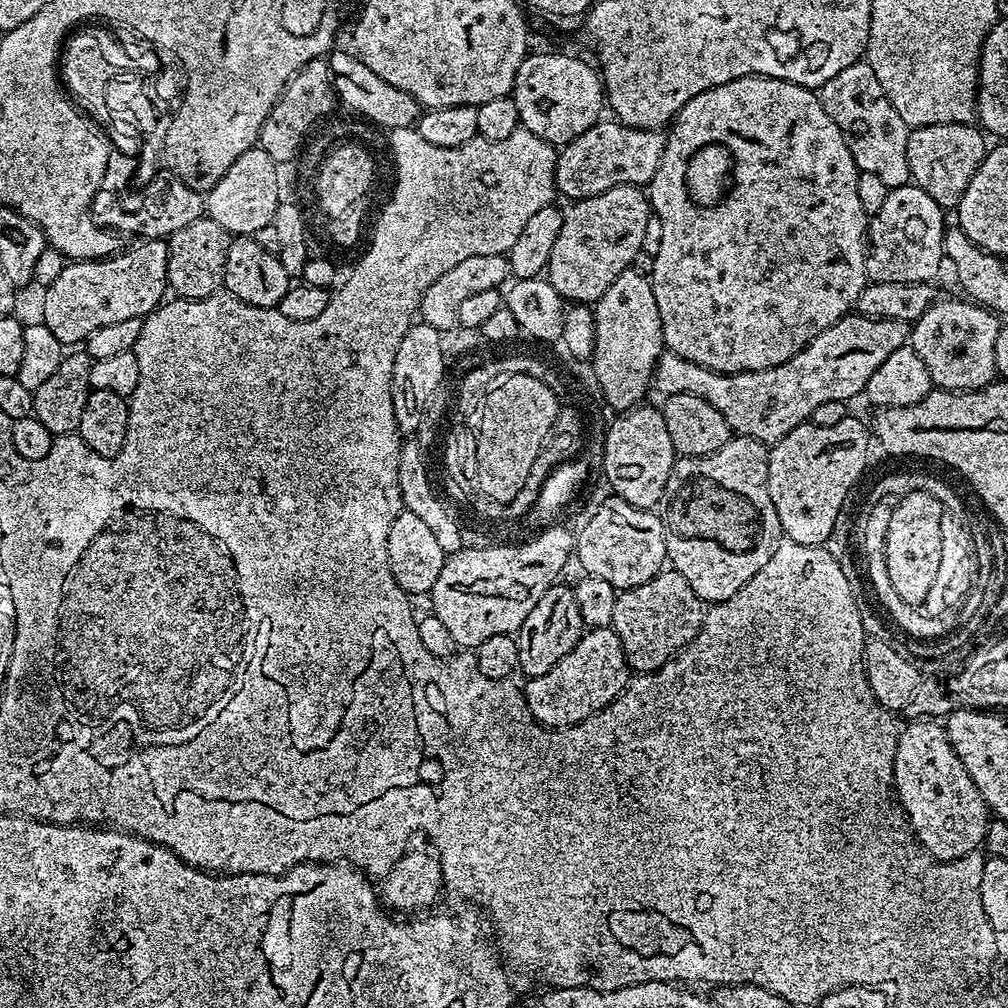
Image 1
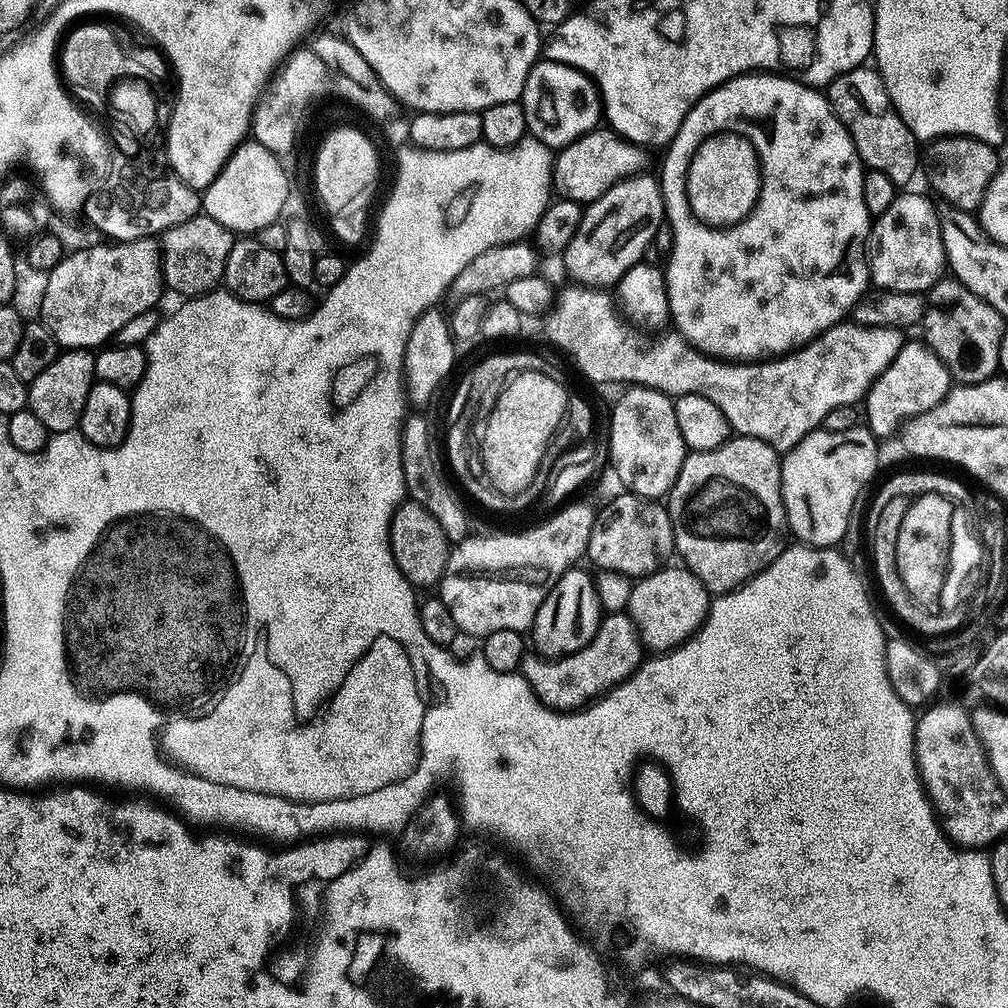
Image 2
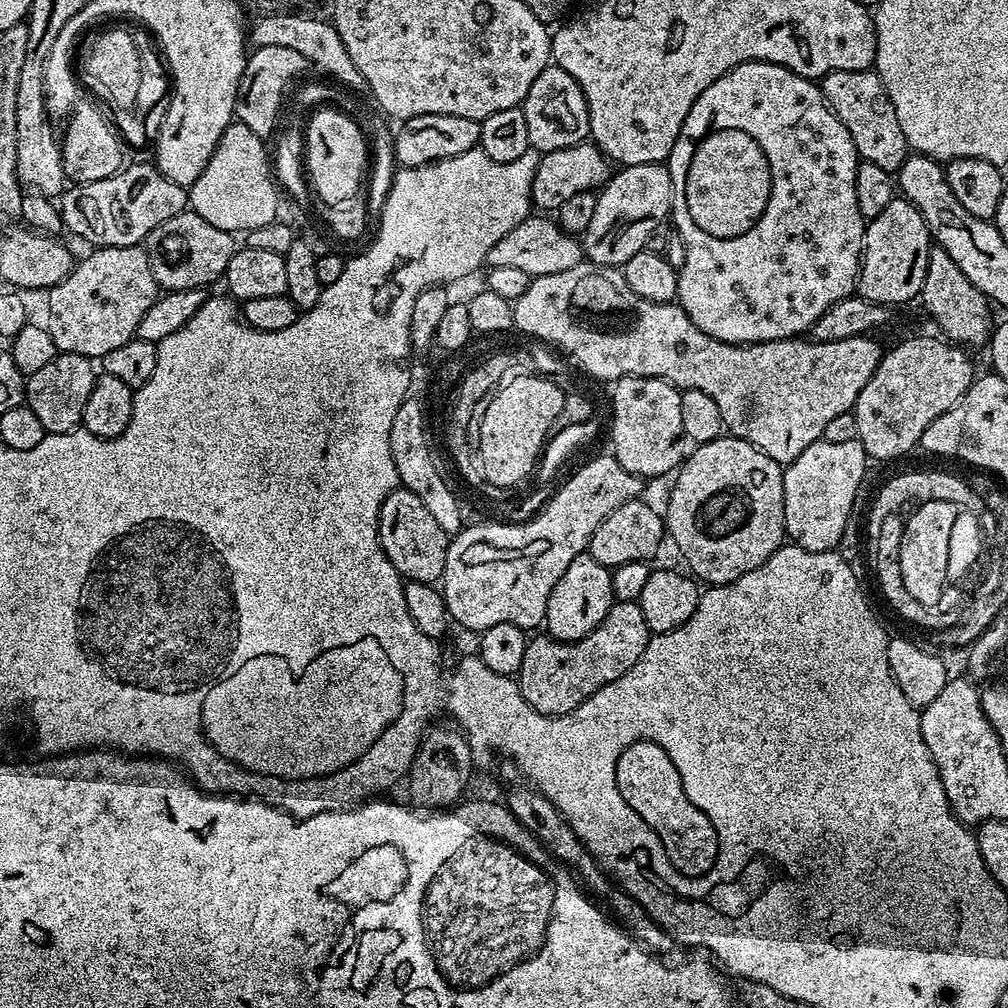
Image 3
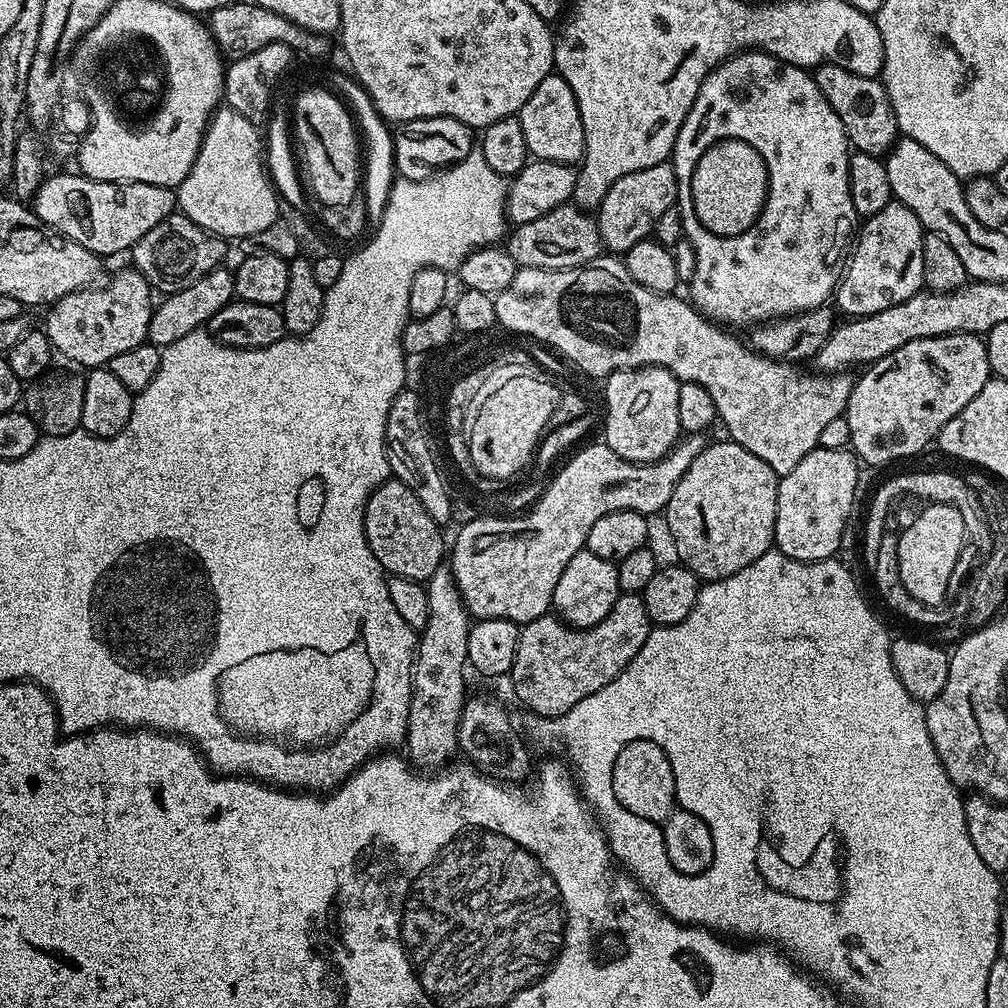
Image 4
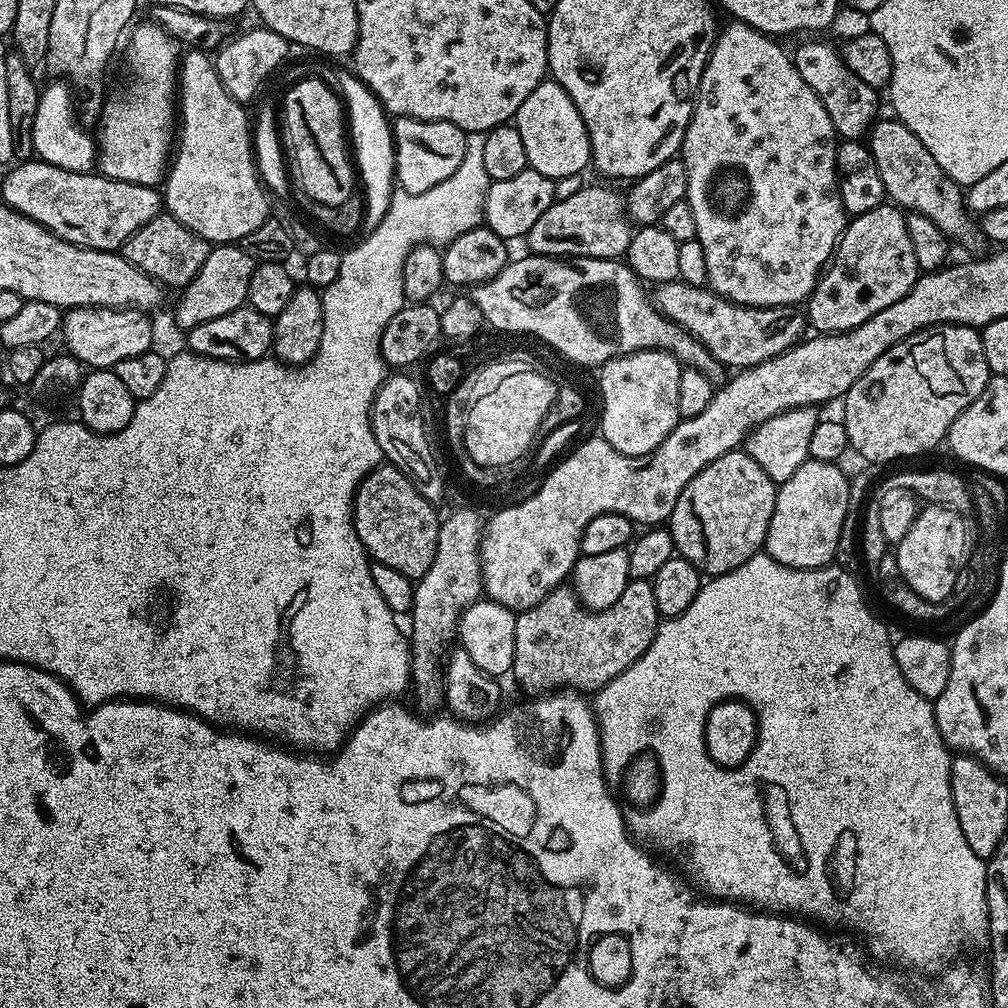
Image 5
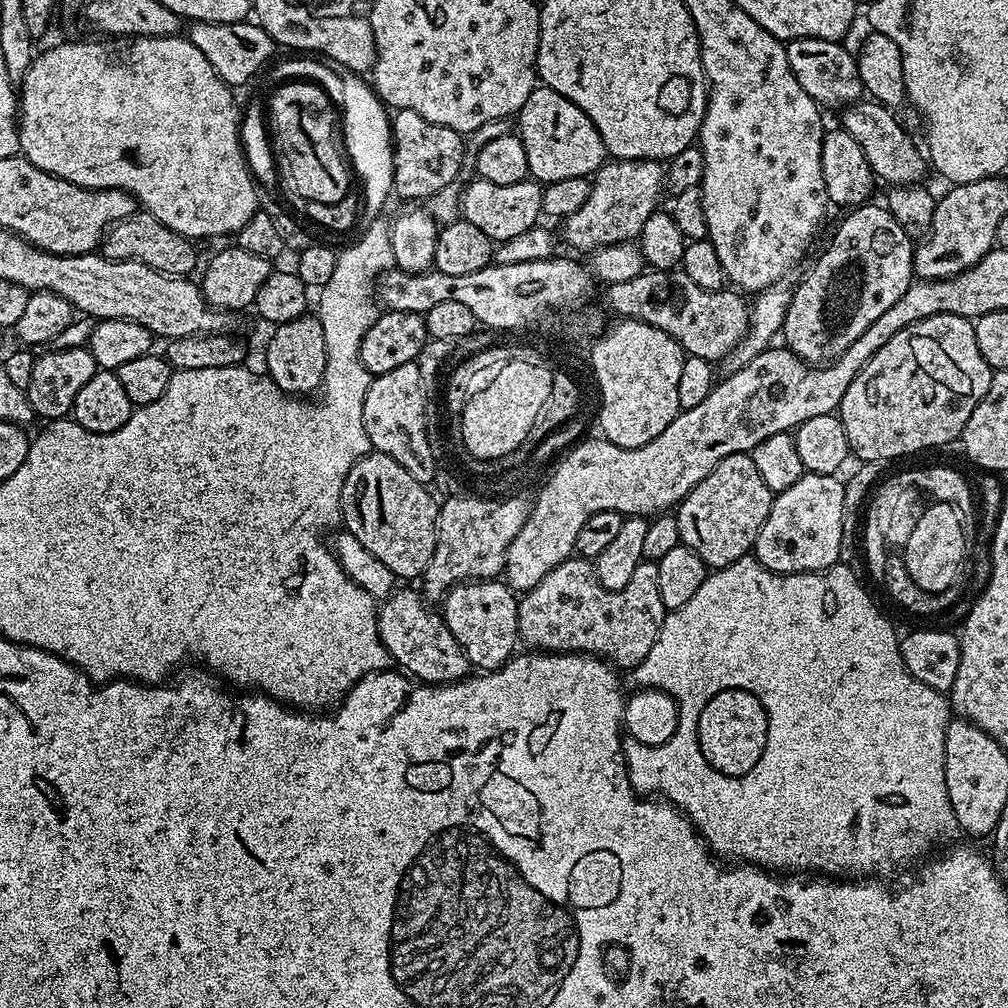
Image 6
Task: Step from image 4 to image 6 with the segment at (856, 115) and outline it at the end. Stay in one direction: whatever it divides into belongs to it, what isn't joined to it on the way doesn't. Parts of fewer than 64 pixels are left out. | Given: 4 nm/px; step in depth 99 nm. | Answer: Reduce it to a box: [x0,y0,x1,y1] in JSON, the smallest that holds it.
[787,36,865,110]

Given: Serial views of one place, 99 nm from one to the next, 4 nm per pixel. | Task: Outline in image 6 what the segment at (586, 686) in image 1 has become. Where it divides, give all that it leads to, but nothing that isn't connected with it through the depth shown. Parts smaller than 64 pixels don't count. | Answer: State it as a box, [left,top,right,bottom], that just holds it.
[518,558,665,670]

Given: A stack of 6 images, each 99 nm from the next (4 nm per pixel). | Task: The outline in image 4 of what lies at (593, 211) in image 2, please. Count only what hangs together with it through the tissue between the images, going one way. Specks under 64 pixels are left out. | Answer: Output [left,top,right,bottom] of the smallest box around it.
[598,162,677,254]

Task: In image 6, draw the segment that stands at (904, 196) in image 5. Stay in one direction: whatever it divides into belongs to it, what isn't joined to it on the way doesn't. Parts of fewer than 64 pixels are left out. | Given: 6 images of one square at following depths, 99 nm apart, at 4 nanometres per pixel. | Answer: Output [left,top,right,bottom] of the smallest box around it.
[842,98,926,185]

